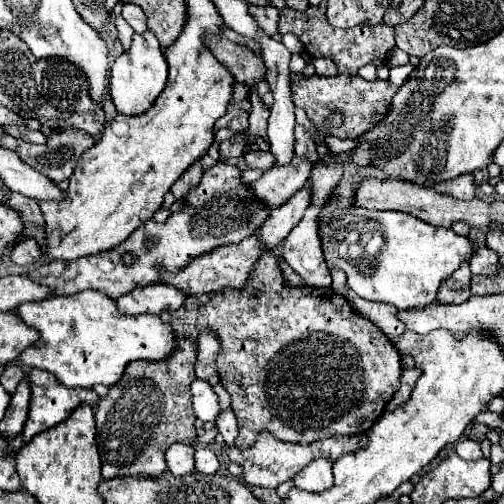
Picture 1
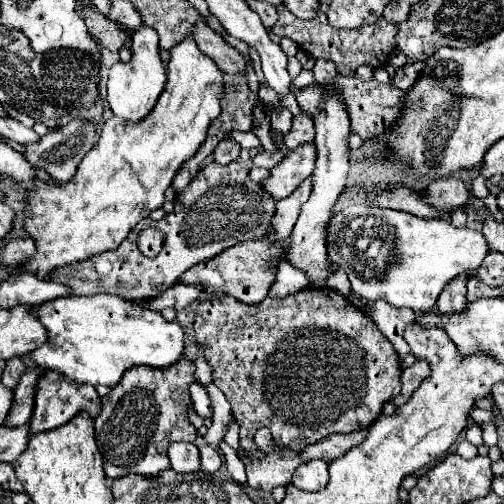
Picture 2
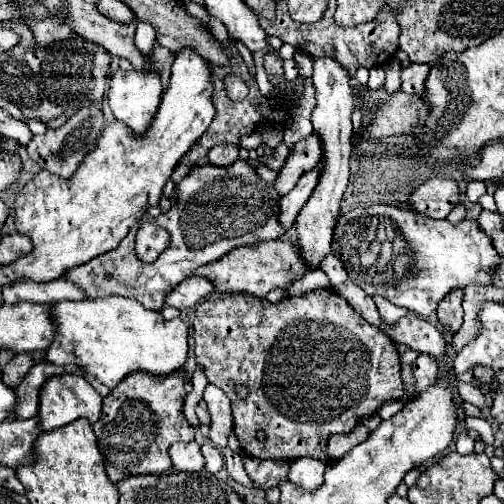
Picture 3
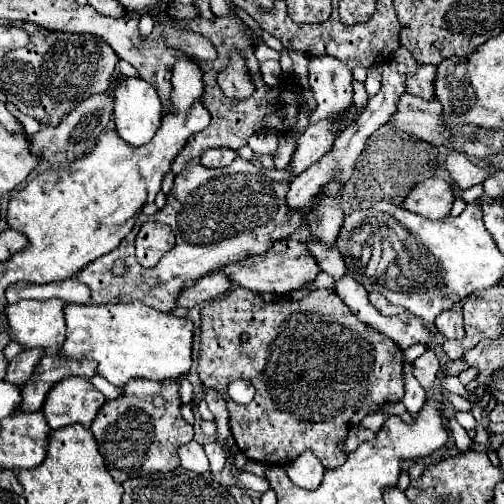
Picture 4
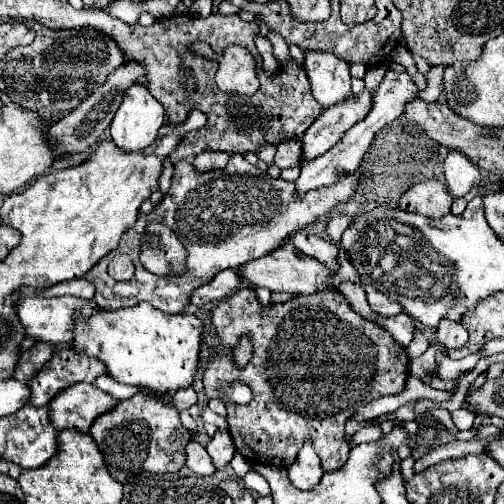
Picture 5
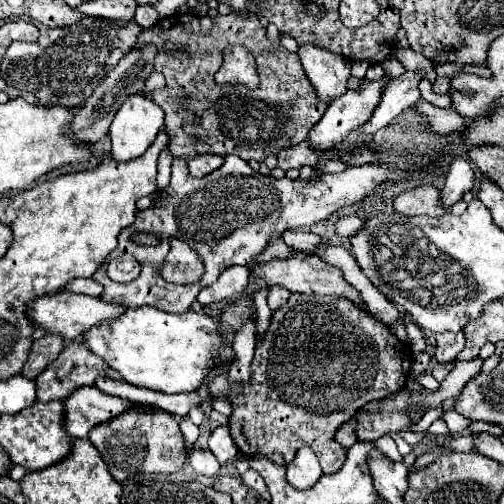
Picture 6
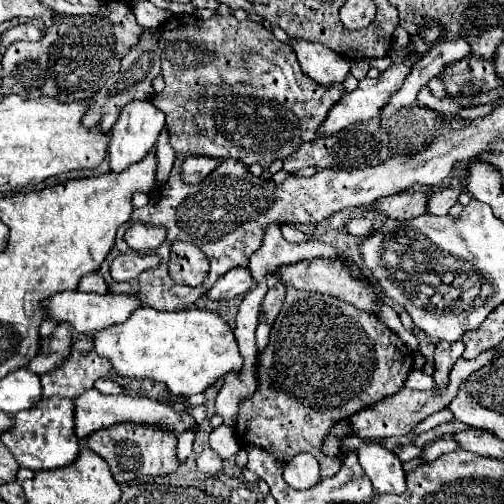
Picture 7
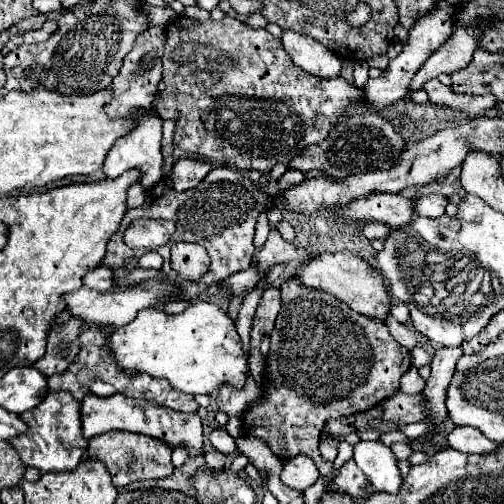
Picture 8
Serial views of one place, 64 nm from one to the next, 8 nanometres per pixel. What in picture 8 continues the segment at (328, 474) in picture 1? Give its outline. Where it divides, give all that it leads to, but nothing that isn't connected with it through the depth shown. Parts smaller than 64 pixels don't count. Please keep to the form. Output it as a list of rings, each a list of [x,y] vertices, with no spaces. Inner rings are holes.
[[[300,454],[300,456],[284,462],[284,470],[282,470],[280,478],[288,488],[304,492],[306,488],[310,488],[320,478],[320,474],[318,474],[314,460]]]

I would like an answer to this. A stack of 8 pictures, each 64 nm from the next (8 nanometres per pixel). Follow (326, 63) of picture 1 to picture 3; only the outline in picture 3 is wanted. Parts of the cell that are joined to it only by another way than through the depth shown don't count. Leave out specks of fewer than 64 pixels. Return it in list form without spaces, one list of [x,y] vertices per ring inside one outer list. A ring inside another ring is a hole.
[[[316,58],[314,60],[314,74],[312,82],[316,88],[316,108],[312,114],[312,126],[316,128],[316,134],[322,142],[322,172],[318,178],[318,184],[300,210],[296,218],[296,232],[298,232],[298,252],[308,264],[310,270],[320,268],[320,262],[332,252],[330,242],[332,242],[332,228],[340,216],[340,200],[348,184],[348,164],[350,164],[350,154],[352,154],[352,112],[354,112],[354,100],[352,100],[352,88],[350,88],[350,76],[346,70],[336,64],[332,58]]]

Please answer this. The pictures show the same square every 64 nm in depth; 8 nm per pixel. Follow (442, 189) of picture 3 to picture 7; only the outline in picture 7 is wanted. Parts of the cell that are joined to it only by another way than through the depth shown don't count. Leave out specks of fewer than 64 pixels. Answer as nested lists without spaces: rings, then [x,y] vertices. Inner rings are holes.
[[[400,192],[400,194],[376,200],[376,210],[380,210],[390,218],[408,220],[428,212],[426,210],[428,198],[430,198],[428,192]]]

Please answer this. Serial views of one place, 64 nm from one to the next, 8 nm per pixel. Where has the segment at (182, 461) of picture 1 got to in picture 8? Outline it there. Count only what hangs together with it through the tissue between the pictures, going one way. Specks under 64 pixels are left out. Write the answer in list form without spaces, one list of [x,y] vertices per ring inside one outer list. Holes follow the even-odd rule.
[[[216,450],[204,454],[204,464],[206,464],[206,468],[208,468],[208,470],[214,470],[214,472],[224,468],[224,460],[226,460],[226,456],[220,456],[220,452],[216,452]]]

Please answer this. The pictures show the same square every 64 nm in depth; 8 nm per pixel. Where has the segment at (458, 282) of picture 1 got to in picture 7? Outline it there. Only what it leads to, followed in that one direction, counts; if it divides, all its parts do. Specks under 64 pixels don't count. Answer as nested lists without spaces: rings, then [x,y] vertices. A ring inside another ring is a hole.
[[[444,340],[438,342],[436,352],[434,352],[434,366],[436,366],[434,380],[436,380],[436,388],[444,388],[446,380],[448,380],[448,372],[452,370],[454,362],[462,356],[462,352],[464,352],[464,342],[462,340],[458,340],[454,344],[446,344]]]

